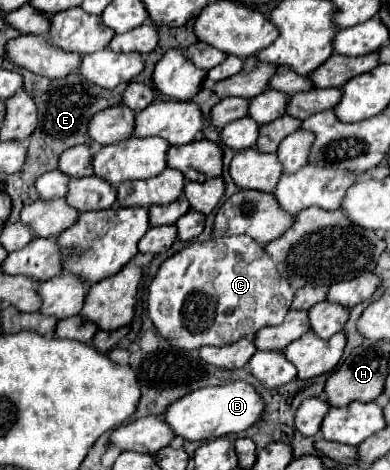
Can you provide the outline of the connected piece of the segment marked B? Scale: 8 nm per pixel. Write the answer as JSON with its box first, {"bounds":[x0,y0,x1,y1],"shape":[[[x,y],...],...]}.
{"bounds":[162,382,264,442],"shape":[[[232,382],[226,386],[200,388],[196,392],[190,392],[188,396],[182,396],[180,400],[172,402],[166,408],[162,418],[172,428],[174,436],[180,436],[180,438],[192,442],[192,440],[220,438],[220,436],[226,436],[230,432],[242,432],[260,420],[262,408],[264,408],[264,404],[250,384]]]}

